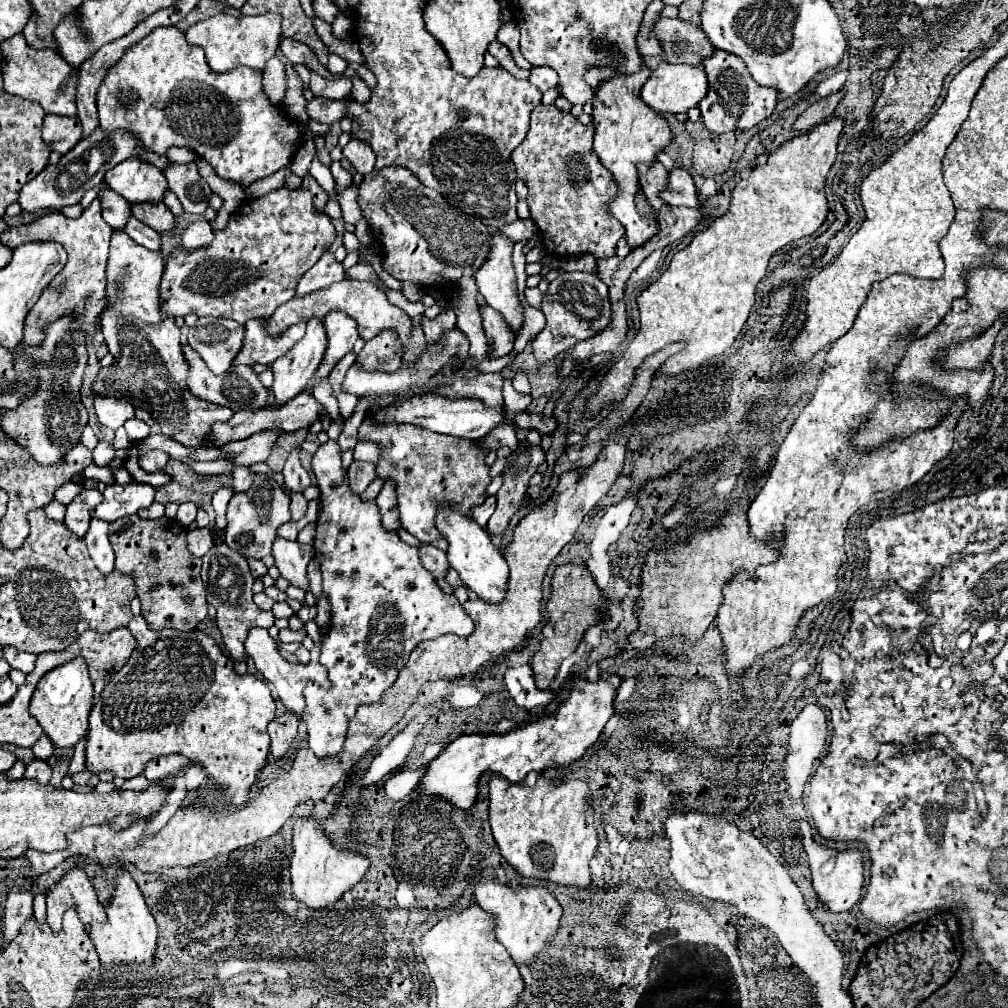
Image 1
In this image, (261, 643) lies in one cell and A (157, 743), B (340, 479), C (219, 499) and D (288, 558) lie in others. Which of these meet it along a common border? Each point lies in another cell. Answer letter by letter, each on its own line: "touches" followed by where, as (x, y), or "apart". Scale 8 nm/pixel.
A: touches (269, 686)
B: touches (315, 681)
C: apart
D: apart

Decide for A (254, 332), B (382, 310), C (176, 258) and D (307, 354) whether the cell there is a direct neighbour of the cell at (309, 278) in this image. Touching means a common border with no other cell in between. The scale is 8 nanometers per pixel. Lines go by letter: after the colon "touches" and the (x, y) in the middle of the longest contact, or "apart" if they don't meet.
A: apart
B: touches (320, 289)
C: touches (308, 269)
D: apart

